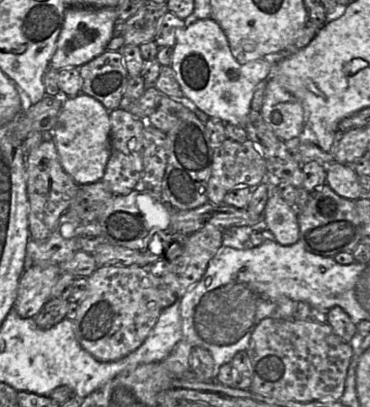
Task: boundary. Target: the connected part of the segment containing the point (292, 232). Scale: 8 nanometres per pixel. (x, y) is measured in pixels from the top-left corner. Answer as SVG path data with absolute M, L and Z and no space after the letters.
M268 176L268 200L262 214L264 227L272 232L274 240L283 246L300 239L298 213L282 198L278 182Z

